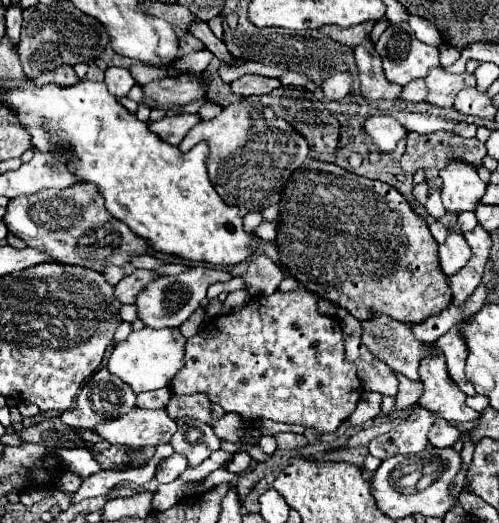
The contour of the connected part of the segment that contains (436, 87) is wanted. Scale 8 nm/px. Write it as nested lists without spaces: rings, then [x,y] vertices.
[[[441,65],[439,67],[433,67],[429,71],[429,75],[425,77],[427,85],[429,85],[429,97],[427,101],[431,105],[441,105],[441,107],[451,107],[457,93],[467,87],[467,85],[473,85],[475,83],[475,75],[473,73],[449,73],[445,71]]]

